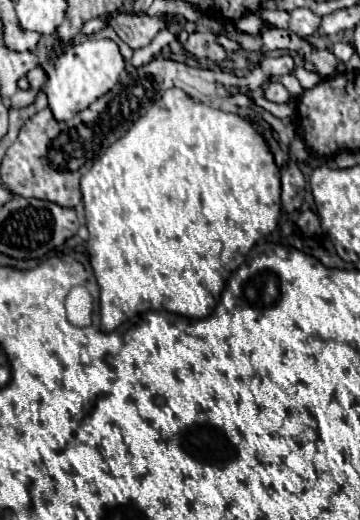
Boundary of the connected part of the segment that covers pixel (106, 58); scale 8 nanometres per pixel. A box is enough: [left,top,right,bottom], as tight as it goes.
[46,38,124,120]

